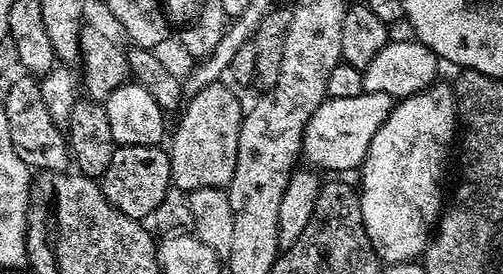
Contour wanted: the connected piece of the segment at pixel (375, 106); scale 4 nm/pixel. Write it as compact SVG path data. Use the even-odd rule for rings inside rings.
M362 92L359 96L346 98L326 97L319 108L315 108L311 120L305 125L300 153L307 161L318 162L325 170L357 170L367 156L367 148L375 132L379 132L394 105L394 98L383 92Z

